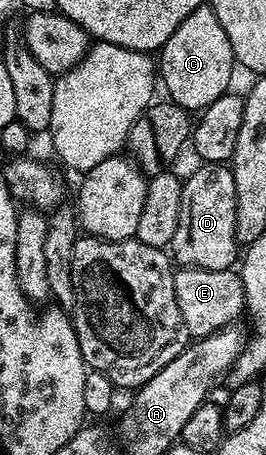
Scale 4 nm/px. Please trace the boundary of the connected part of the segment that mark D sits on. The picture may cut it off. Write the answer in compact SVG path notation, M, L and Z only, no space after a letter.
M204 163L199 167L184 181L182 211L178 215L178 231L174 231L170 256L177 266L186 269L226 271L238 261L234 175L224 163Z

